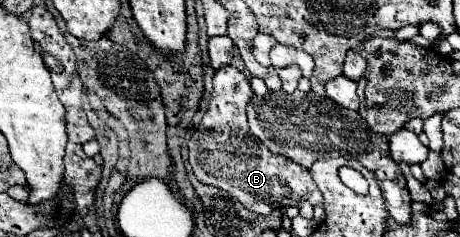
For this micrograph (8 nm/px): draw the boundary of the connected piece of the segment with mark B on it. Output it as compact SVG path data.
M223 65L215 73L213 85L215 91L209 109L189 141L189 163L195 177L201 183L231 193L245 209L257 215L267 215L275 207L299 205L301 201L321 205L321 191L315 187L309 171L287 157L271 153L249 133L247 105L251 103L253 89L245 75L231 65Z

